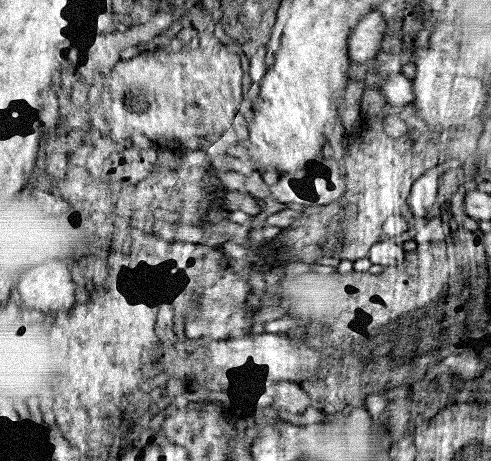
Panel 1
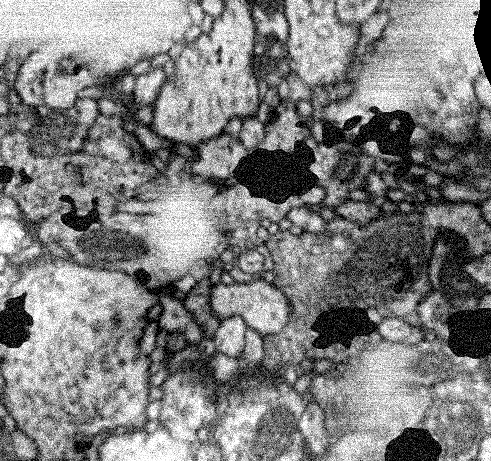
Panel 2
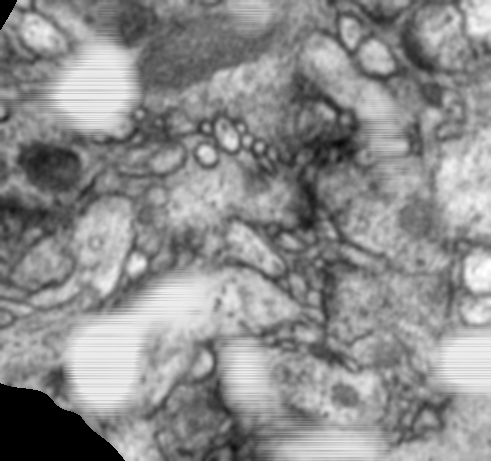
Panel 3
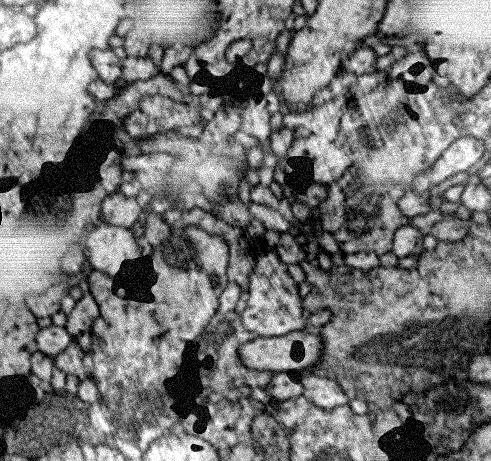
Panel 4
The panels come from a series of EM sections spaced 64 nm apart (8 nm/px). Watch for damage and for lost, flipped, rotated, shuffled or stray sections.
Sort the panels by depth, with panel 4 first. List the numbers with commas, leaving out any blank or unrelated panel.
4, 1, 3, 2

